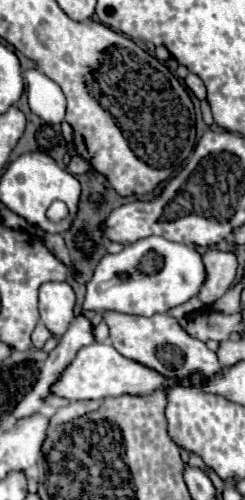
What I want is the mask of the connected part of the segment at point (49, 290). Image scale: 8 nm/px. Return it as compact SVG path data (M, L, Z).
M68 283L40 287L40 321L52 335L64 335L74 319L74 291Z

